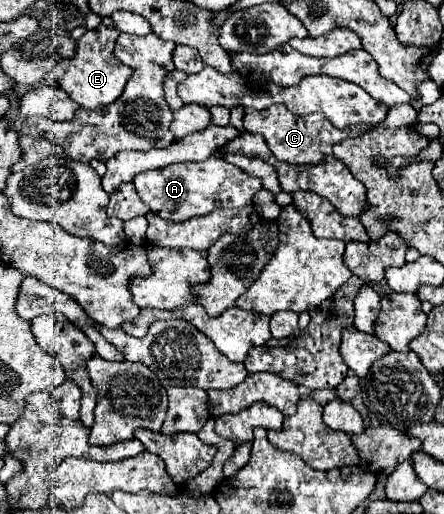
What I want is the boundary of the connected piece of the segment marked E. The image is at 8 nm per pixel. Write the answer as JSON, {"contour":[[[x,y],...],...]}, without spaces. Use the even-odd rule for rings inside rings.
{"contour":[[[100,26],[96,30],[88,30],[78,40],[76,56],[60,60],[58,66],[48,72],[46,80],[48,82],[56,82],[62,90],[68,92],[68,96],[76,104],[80,104],[82,108],[88,108],[88,110],[94,110],[94,108],[108,106],[108,104],[116,102],[122,96],[128,78],[132,76],[132,68],[122,64],[114,56],[114,44],[116,44],[118,34],[120,32],[116,28],[108,28],[108,26]]]}

